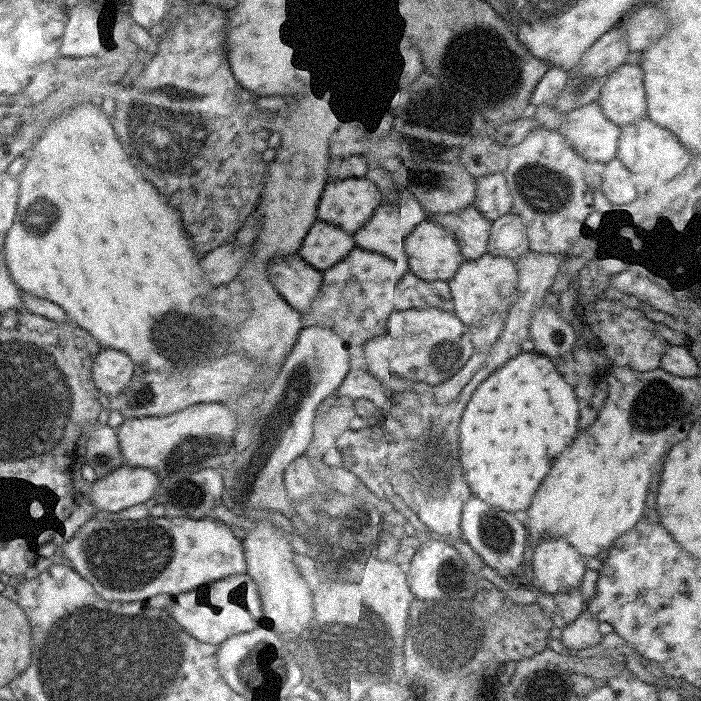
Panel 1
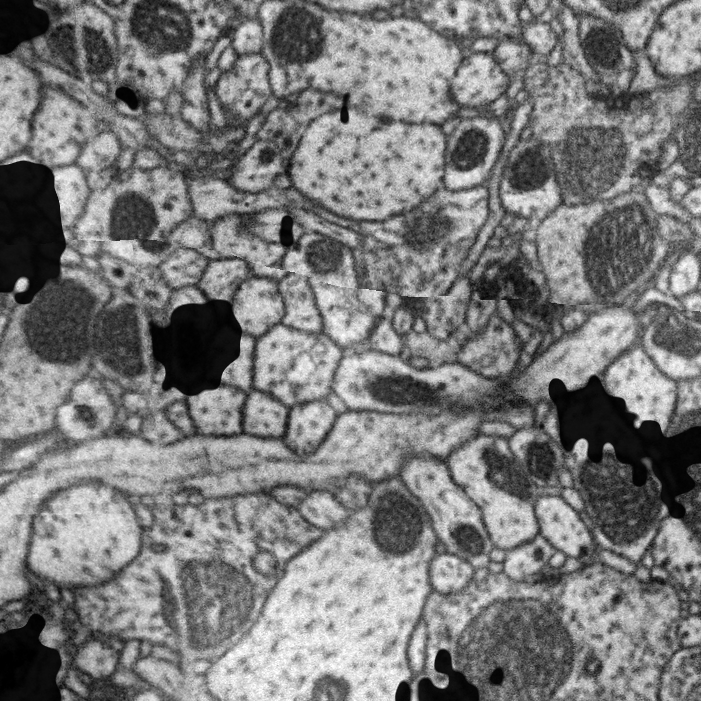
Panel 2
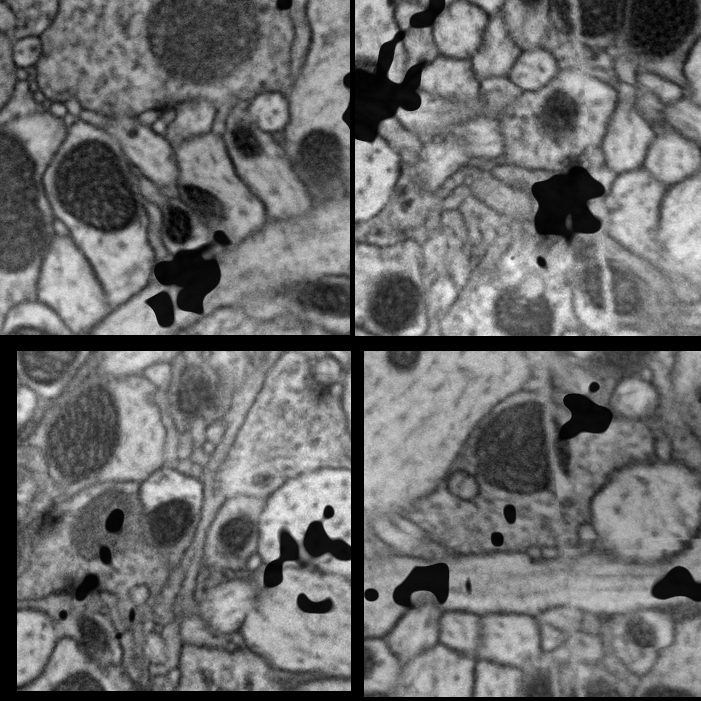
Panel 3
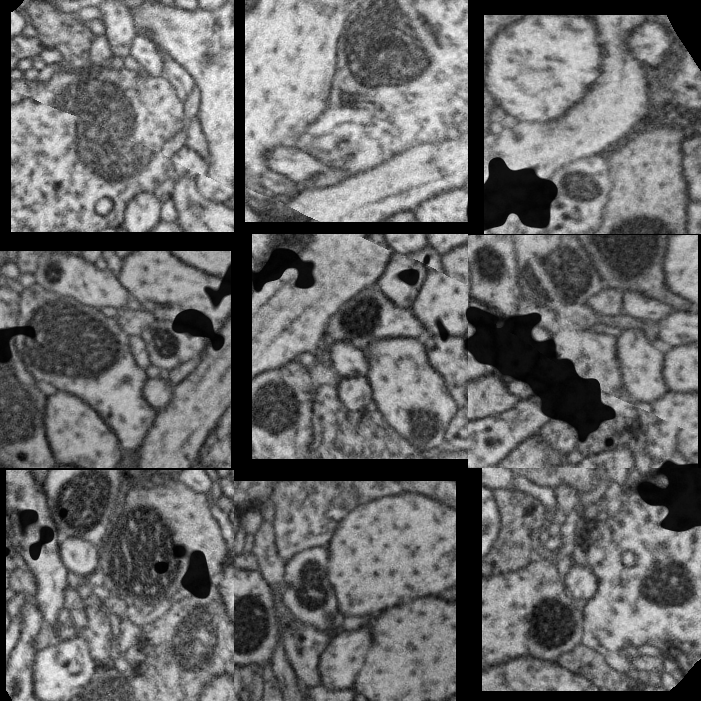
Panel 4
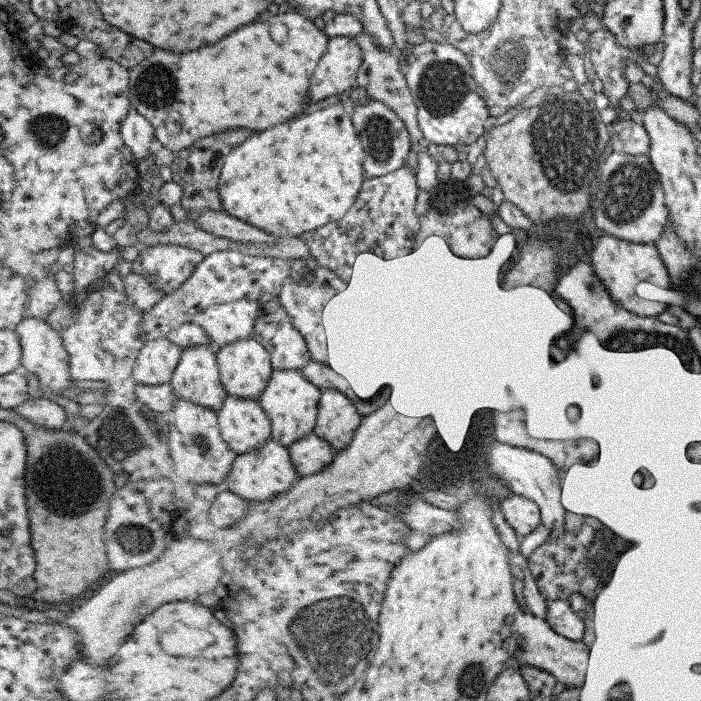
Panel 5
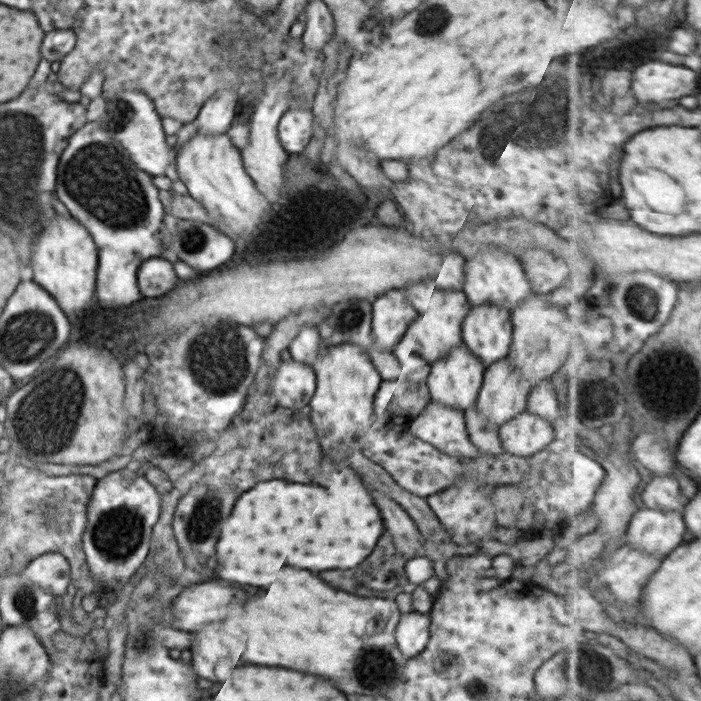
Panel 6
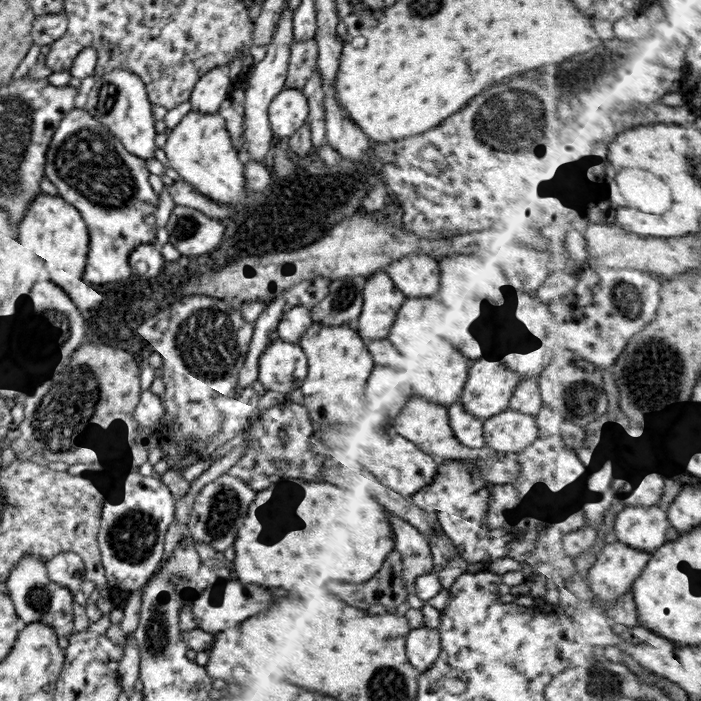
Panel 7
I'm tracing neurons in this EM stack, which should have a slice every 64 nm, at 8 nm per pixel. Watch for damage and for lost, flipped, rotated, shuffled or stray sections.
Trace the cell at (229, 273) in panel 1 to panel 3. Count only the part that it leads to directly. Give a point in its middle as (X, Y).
(402, 537)

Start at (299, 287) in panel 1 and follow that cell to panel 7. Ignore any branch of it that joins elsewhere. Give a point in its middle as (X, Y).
(382, 298)

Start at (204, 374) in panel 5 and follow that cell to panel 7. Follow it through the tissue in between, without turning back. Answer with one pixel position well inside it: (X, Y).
(487, 391)

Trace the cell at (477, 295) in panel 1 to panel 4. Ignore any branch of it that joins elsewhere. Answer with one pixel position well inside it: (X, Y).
(484, 397)

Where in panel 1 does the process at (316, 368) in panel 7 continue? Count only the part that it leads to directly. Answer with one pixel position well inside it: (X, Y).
(430, 345)

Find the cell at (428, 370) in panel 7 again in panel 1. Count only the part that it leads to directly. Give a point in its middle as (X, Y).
(435, 255)

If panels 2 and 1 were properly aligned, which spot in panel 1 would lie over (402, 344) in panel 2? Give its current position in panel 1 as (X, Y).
(344, 401)

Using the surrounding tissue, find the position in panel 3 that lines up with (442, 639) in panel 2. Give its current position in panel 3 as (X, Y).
(276, 46)

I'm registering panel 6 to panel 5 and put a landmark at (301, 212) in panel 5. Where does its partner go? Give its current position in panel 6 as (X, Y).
(306, 506)

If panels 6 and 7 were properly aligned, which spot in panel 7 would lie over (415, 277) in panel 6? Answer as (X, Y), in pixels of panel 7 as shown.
(406, 261)

